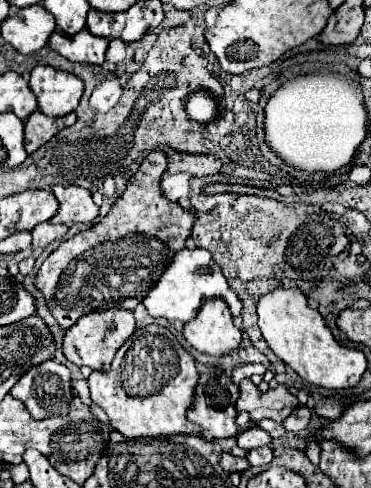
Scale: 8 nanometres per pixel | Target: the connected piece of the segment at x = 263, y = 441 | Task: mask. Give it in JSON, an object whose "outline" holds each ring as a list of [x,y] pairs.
{"outline":[[[249,427],[237,435],[237,445],[245,451],[251,451],[251,449],[257,449],[257,447],[263,447],[269,443],[271,443],[271,437],[259,427]]]}

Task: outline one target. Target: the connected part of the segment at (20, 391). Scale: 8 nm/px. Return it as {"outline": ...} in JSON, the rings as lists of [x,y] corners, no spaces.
{"outline":[[[53,359],[25,371],[9,391],[11,397],[19,399],[27,407],[33,419],[67,415],[73,393],[69,369]]]}

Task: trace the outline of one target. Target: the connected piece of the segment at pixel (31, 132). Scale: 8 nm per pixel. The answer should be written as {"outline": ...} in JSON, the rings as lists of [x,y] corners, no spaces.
{"outline":[[[35,111],[25,125],[25,149],[27,153],[37,151],[41,145],[45,145],[55,133],[75,123],[75,113],[69,113],[65,117],[47,117],[41,111]]]}

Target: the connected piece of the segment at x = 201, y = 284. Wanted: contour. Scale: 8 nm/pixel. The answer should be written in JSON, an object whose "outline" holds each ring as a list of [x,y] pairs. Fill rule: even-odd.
{"outline":[[[181,249],[181,253],[173,255],[173,261],[169,263],[169,269],[165,269],[165,273],[161,273],[161,277],[157,279],[157,285],[145,295],[143,305],[147,307],[149,315],[153,317],[163,317],[169,321],[191,321],[199,307],[211,299],[211,297],[221,297],[227,301],[231,315],[237,317],[241,313],[243,303],[239,301],[239,297],[235,295],[235,291],[229,287],[227,279],[223,277],[219,265],[213,261],[211,253],[207,249]]]}

